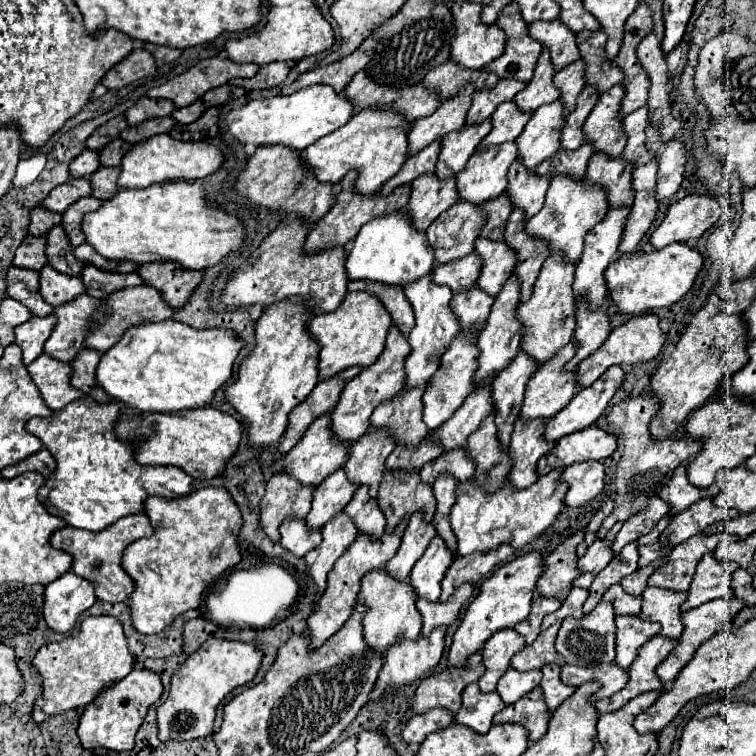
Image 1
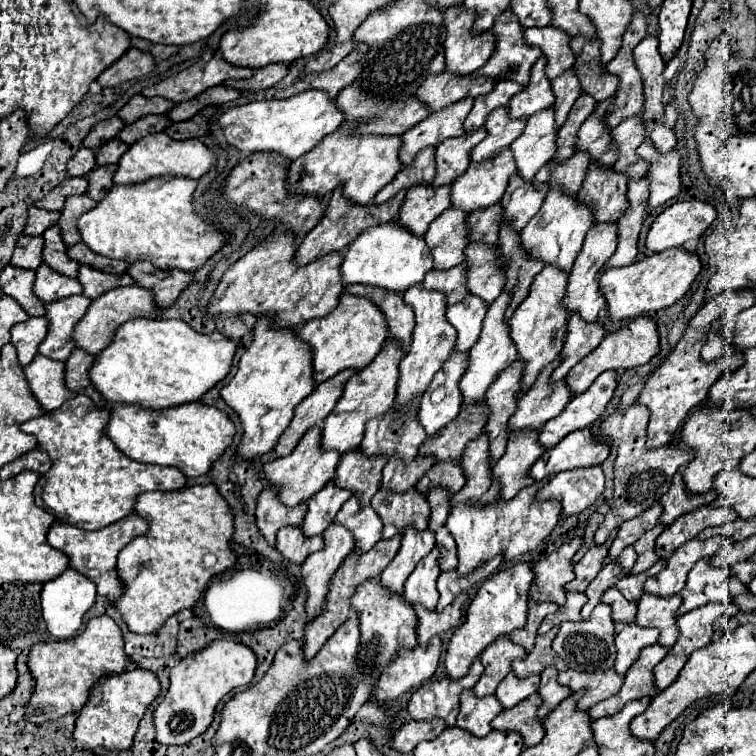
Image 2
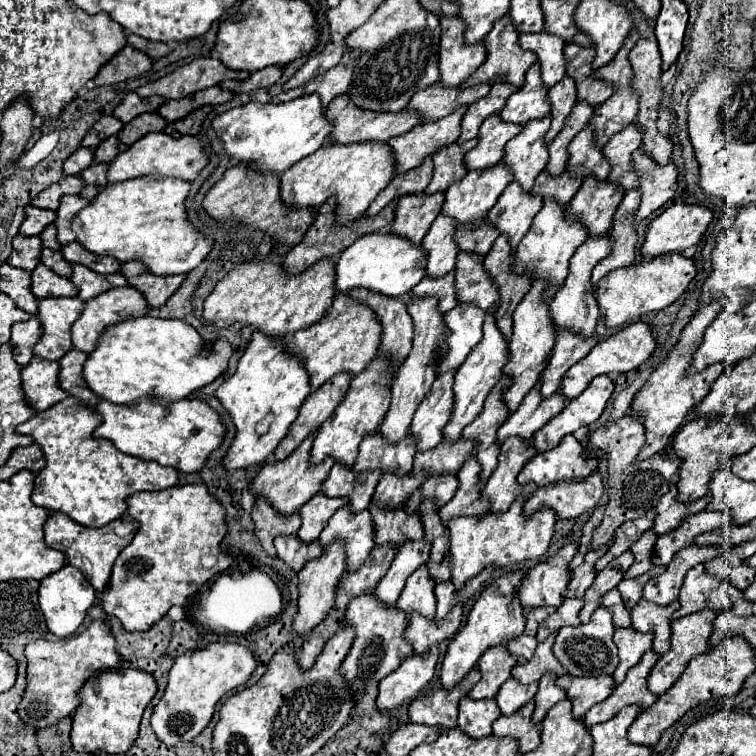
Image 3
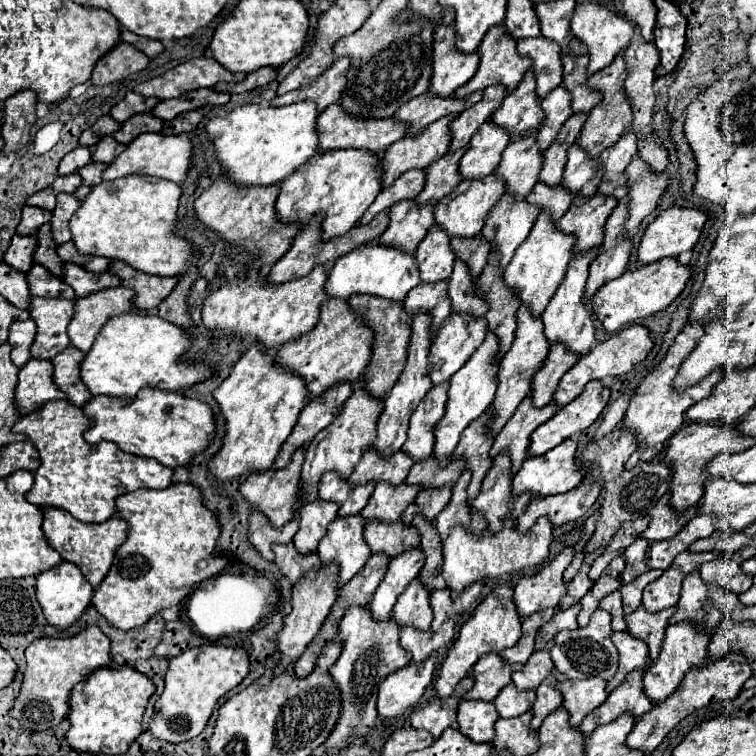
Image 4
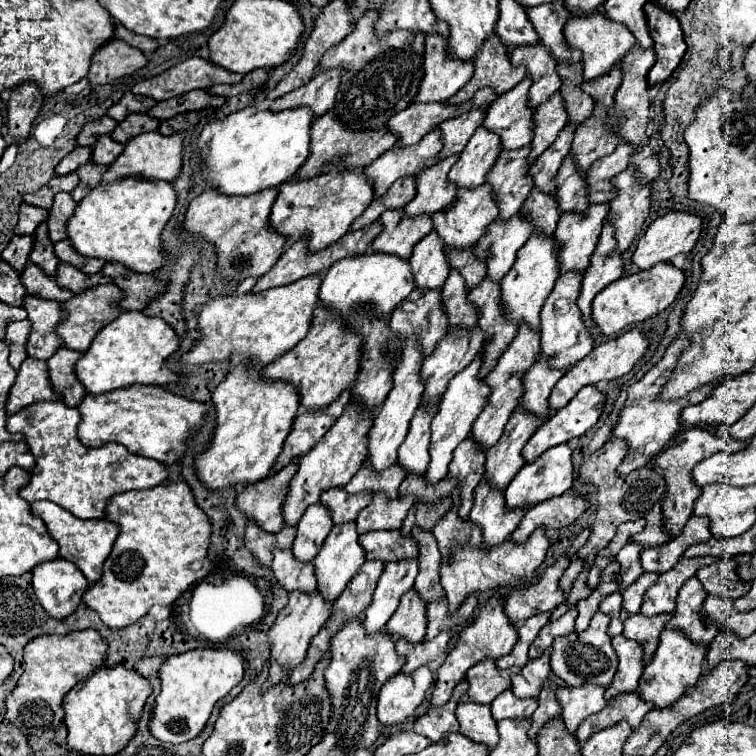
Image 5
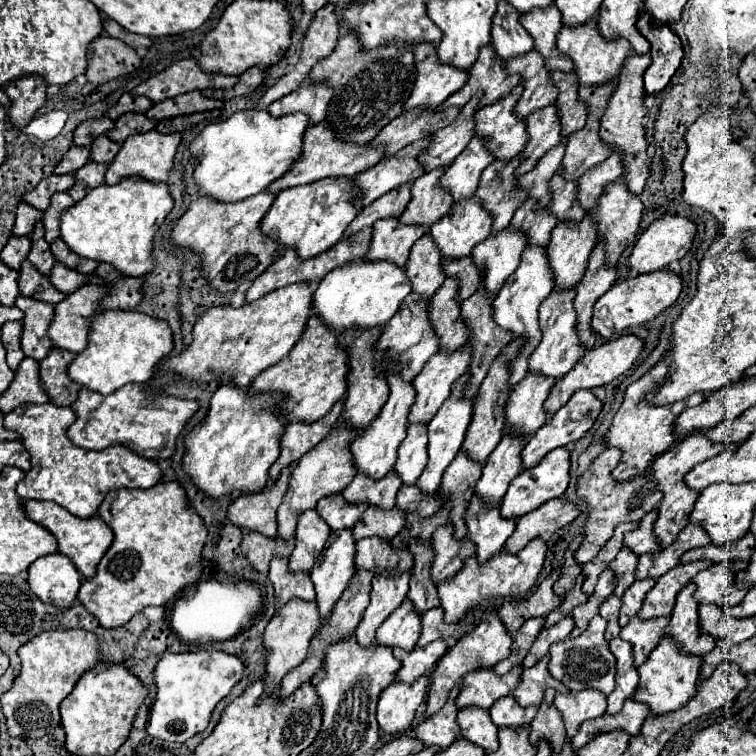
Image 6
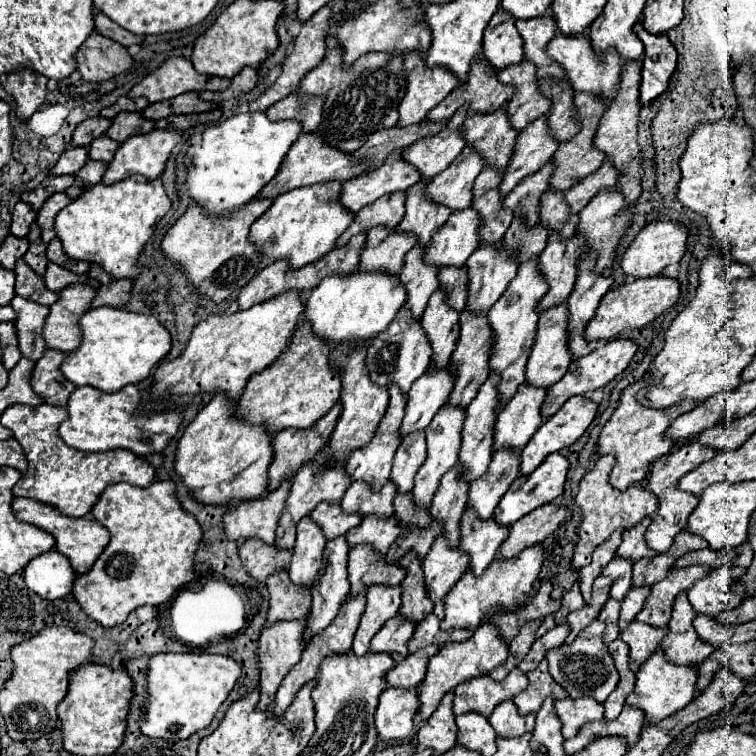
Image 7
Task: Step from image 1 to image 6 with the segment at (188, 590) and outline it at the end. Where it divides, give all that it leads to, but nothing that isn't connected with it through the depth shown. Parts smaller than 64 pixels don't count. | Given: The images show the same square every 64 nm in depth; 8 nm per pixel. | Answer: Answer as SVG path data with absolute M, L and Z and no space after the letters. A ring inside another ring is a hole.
M160 482L148 490L112 490L104 498L98 514L114 530L114 542L104 554L102 562L98 564L96 576L82 582L78 600L86 606L90 614L94 614L100 620L100 626L120 628L146 606L164 606L180 590L184 590L200 578L204 570L202 548L206 544L208 530L202 518L186 500L186 492L178 482Z

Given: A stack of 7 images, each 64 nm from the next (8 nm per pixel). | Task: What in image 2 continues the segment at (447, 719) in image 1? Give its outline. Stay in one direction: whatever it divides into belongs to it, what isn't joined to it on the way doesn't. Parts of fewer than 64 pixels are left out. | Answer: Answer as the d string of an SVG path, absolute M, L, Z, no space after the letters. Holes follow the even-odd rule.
M440 718L410 720L394 734L394 748L400 752L412 752L418 742L436 738L444 728L446 728L446 722Z

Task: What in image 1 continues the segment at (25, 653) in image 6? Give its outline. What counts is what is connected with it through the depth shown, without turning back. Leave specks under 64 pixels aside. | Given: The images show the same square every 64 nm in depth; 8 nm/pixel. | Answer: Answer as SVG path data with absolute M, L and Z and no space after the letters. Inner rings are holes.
M88 616L76 636L46 644L34 658L34 666L44 678L42 696L34 704L32 720L42 724L46 718L70 708L88 706L104 688L122 680L134 668L134 654L128 650L122 624L114 616Z

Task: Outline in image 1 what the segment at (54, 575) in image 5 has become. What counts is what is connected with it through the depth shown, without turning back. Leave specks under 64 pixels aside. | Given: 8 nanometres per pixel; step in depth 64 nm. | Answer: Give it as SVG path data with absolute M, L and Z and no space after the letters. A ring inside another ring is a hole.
M66 572L46 586L44 620L54 632L70 632L78 616L96 602L94 588L74 572Z

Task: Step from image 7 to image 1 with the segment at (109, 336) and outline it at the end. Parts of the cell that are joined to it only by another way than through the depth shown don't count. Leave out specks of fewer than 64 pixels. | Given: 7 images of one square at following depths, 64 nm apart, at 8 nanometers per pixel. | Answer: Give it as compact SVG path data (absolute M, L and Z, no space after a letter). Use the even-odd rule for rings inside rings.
M176 320L140 324L126 330L126 334L122 336L122 342L118 342L116 346L112 346L108 352L102 354L100 366L96 370L96 380L114 400L120 400L122 404L136 408L144 414L194 410L194 408L212 404L216 390L232 378L234 360L242 348L244 348L244 340L228 328L198 330L198 328L180 324Z

